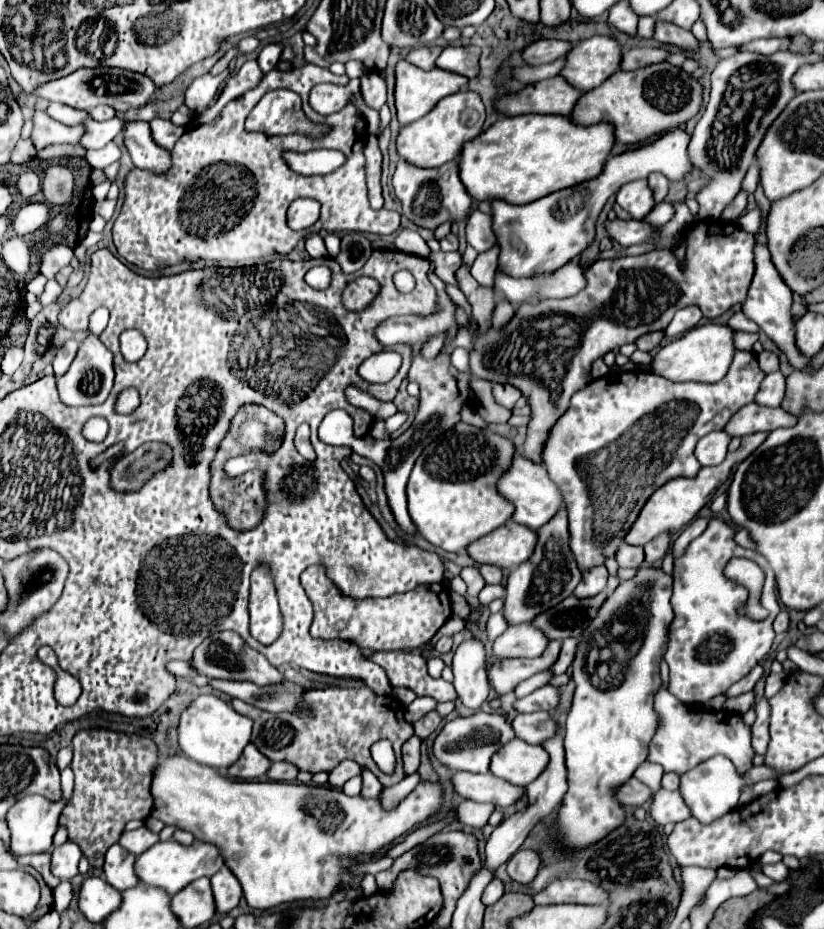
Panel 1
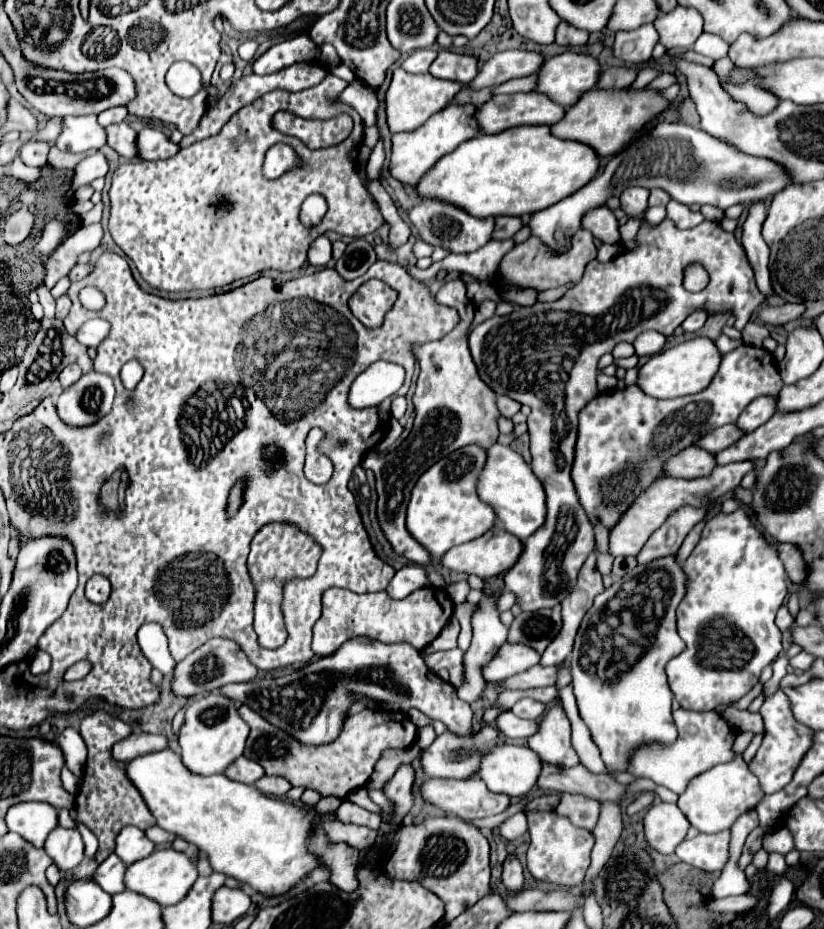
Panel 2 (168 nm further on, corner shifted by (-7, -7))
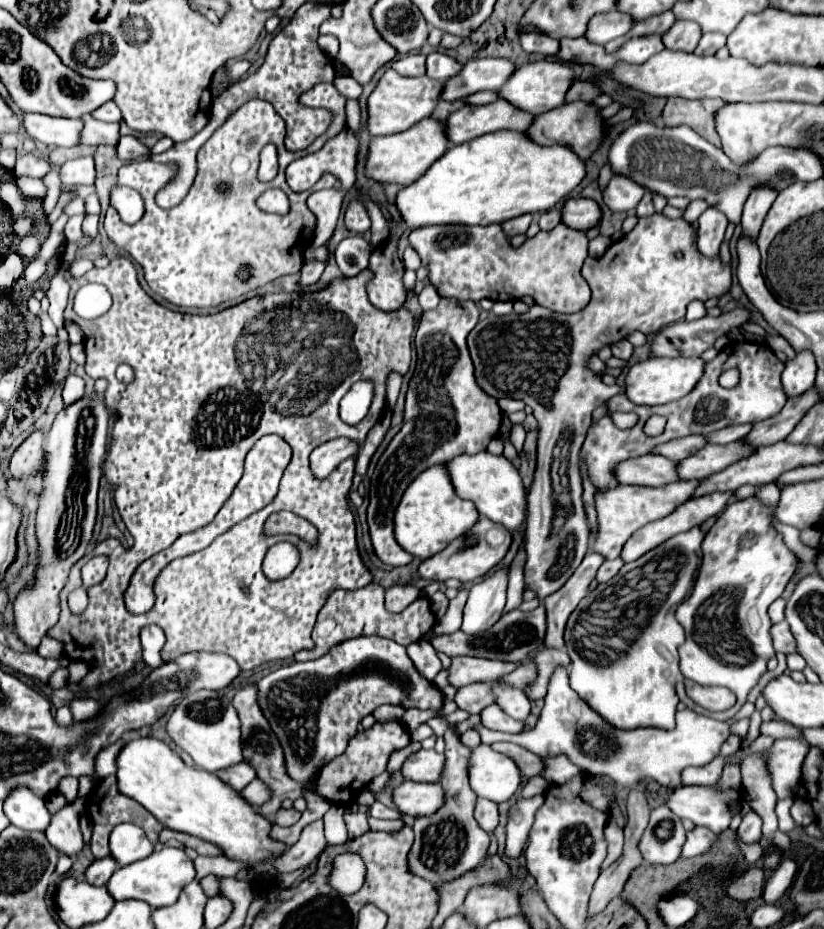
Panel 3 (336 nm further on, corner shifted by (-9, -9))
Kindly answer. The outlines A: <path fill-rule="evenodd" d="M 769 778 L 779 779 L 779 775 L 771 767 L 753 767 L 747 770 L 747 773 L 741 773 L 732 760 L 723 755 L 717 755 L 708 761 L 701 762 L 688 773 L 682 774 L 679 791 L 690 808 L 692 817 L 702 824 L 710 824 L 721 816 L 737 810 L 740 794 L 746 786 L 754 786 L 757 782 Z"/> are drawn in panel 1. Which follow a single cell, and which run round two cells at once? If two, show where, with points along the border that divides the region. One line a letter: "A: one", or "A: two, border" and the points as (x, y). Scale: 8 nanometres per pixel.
A: one

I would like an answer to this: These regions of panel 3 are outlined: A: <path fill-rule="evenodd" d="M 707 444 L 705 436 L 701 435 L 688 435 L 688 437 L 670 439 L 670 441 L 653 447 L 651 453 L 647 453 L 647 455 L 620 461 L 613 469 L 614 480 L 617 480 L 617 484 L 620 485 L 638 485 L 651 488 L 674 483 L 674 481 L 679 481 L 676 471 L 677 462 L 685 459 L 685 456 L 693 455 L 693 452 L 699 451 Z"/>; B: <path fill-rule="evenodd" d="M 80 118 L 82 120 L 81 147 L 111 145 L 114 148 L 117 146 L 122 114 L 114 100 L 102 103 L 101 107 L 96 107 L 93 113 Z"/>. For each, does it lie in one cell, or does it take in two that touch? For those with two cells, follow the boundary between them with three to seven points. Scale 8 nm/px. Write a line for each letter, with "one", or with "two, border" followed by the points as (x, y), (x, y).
A: two, border (651, 453), (660, 454), (676, 462)
B: two, border (90, 115), (99, 120), (118, 123)

